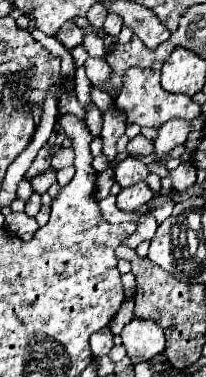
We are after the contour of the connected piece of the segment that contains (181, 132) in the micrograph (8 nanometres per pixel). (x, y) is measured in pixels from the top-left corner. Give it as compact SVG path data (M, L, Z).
M172 119L168 123L164 123L158 129L158 135L154 139L154 153L150 155L152 161L156 165L164 165L164 155L168 155L176 145L184 143L186 137L190 133L190 121L182 121L182 119Z

